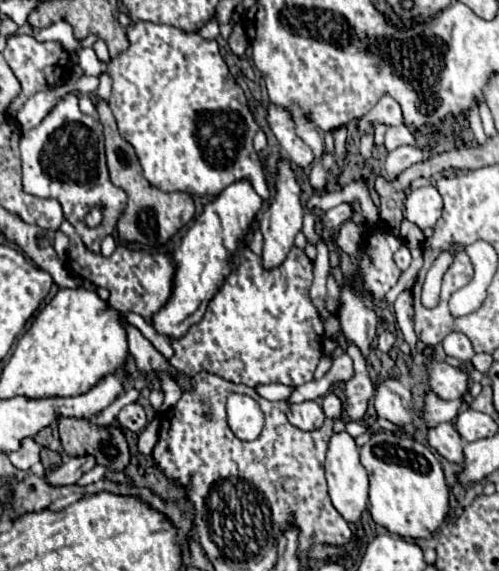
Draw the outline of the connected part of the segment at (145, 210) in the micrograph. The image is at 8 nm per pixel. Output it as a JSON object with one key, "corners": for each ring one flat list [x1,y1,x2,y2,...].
{"corners":[[97,100,97,112,99,112,99,120,105,128,105,152,107,152,107,168,109,168,111,182,127,192,127,208,121,214,121,218,117,220,119,238,127,240,127,242,139,242,149,250,159,250,169,242,169,238,181,226,185,226,193,218,193,214,195,214,193,198,185,192,169,194,169,192,161,192,159,188,151,186,141,176,141,166,139,166,139,160,133,152,133,146,127,140,119,138,115,118,113,118,109,104,105,100]]}

